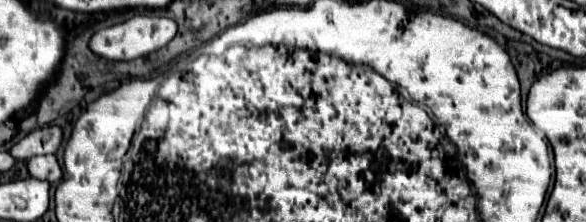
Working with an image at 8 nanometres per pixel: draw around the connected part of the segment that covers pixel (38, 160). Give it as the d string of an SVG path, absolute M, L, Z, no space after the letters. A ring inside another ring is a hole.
M39 155L39 157L31 157L27 163L27 169L31 173L31 177L35 179L43 179L49 183L61 181L63 171L59 167L59 161L55 155Z

